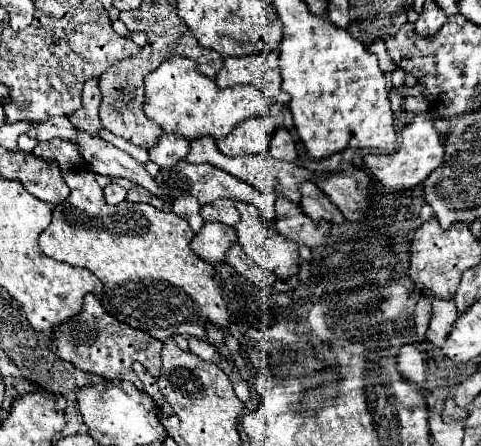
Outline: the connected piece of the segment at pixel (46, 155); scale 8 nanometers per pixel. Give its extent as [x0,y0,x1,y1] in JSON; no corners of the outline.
[32,140,88,174]

